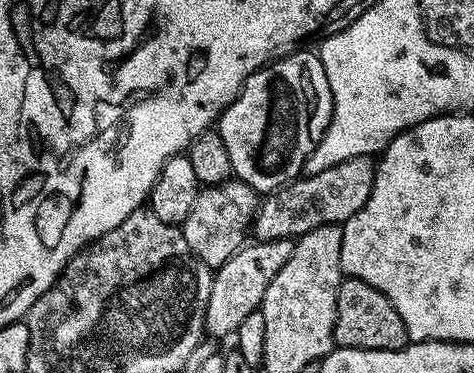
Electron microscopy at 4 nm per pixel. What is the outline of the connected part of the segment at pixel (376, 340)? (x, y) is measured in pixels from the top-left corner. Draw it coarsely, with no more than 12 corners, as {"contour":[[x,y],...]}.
{"contour":[[340,281],[336,347],[392,352],[408,342],[385,292]]}

